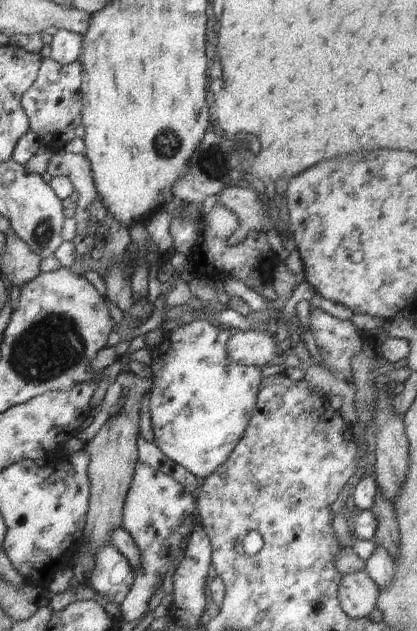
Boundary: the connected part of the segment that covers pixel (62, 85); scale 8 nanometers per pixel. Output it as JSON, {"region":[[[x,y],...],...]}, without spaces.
{"region":[[[44,58],[34,84],[20,96],[20,106],[29,118],[29,128],[51,152],[62,151],[74,138],[74,130],[76,132],[82,122],[82,75],[83,68],[79,60],[62,66],[51,58]]]}

